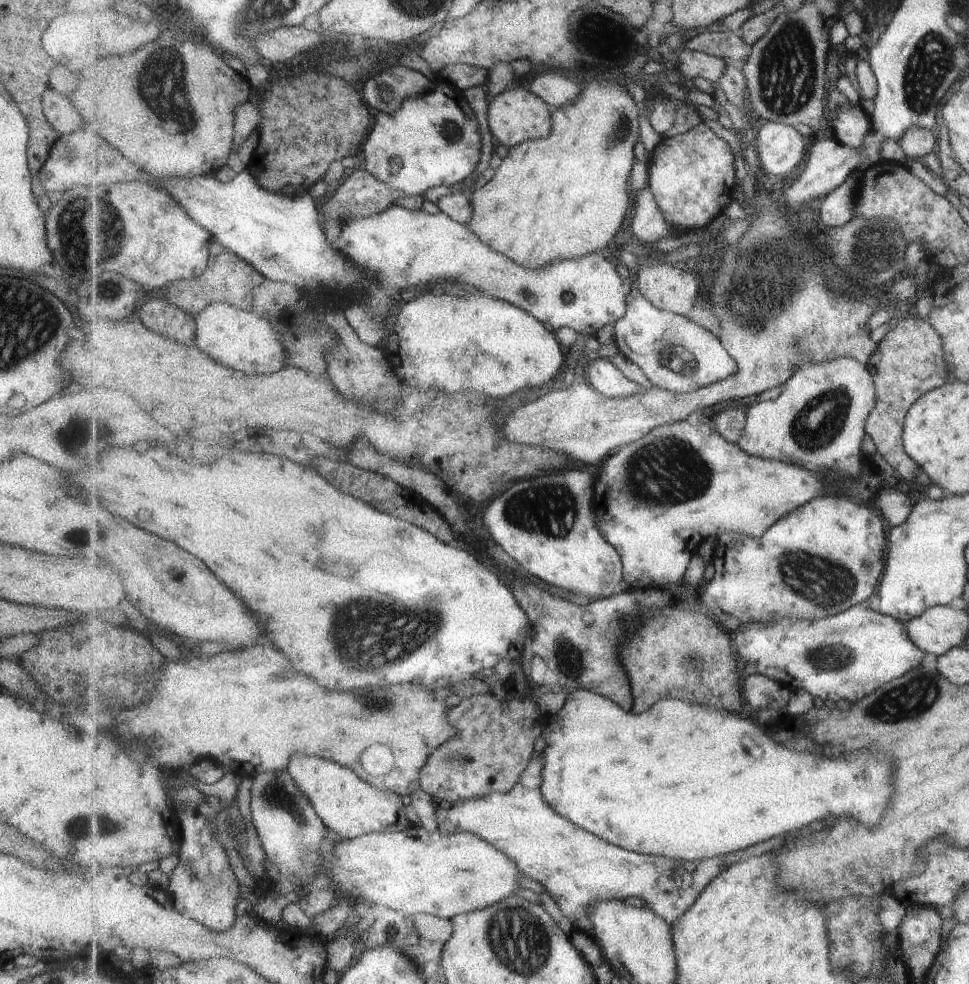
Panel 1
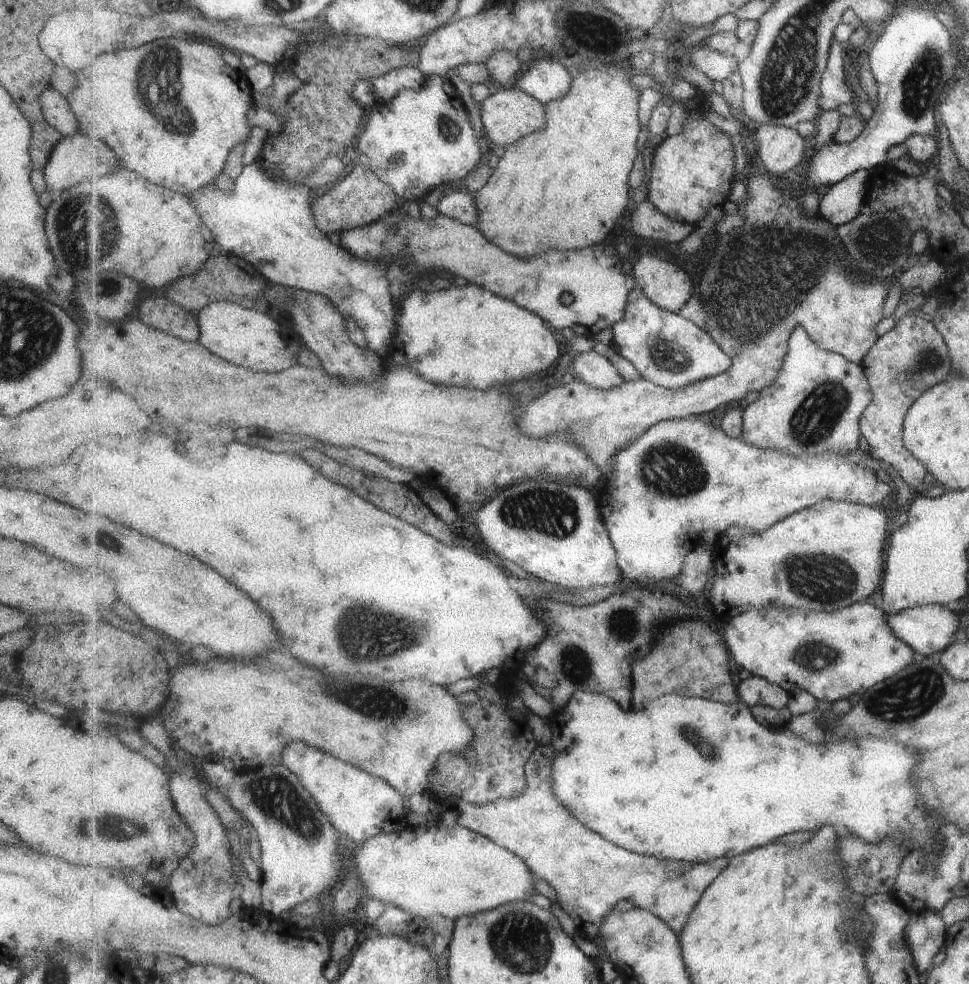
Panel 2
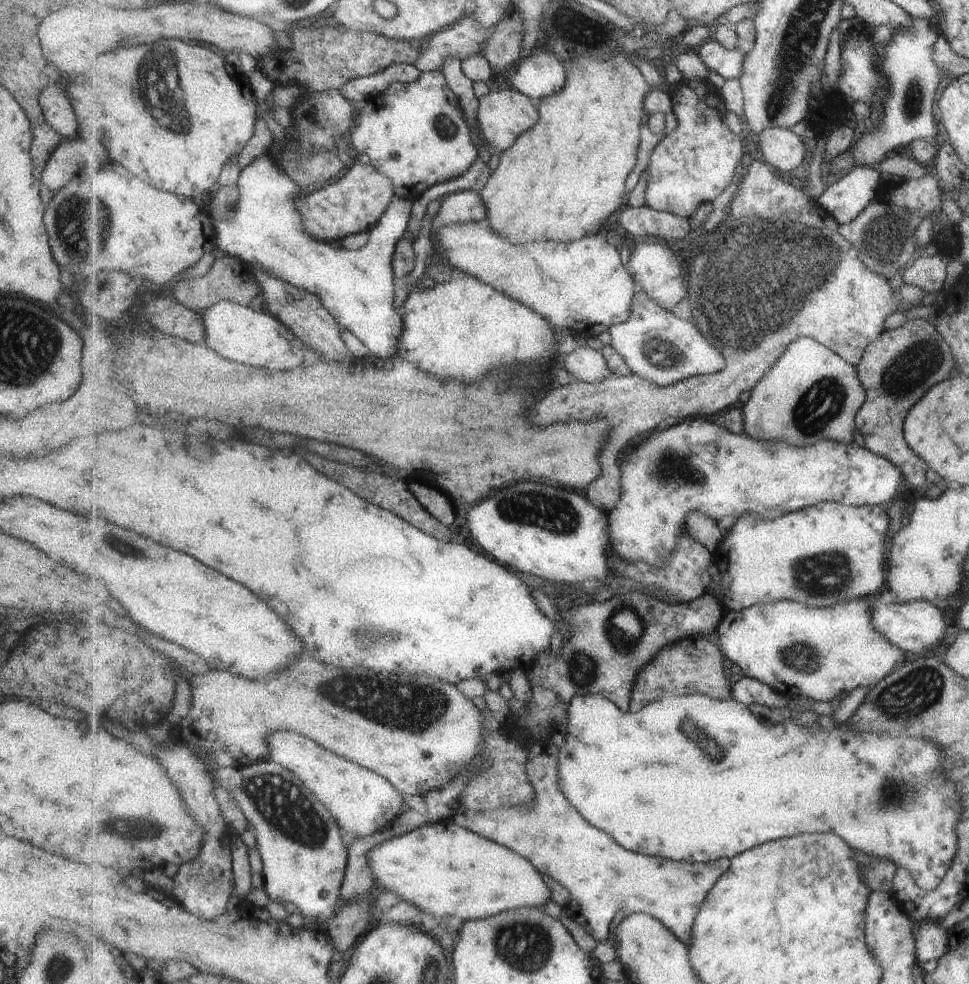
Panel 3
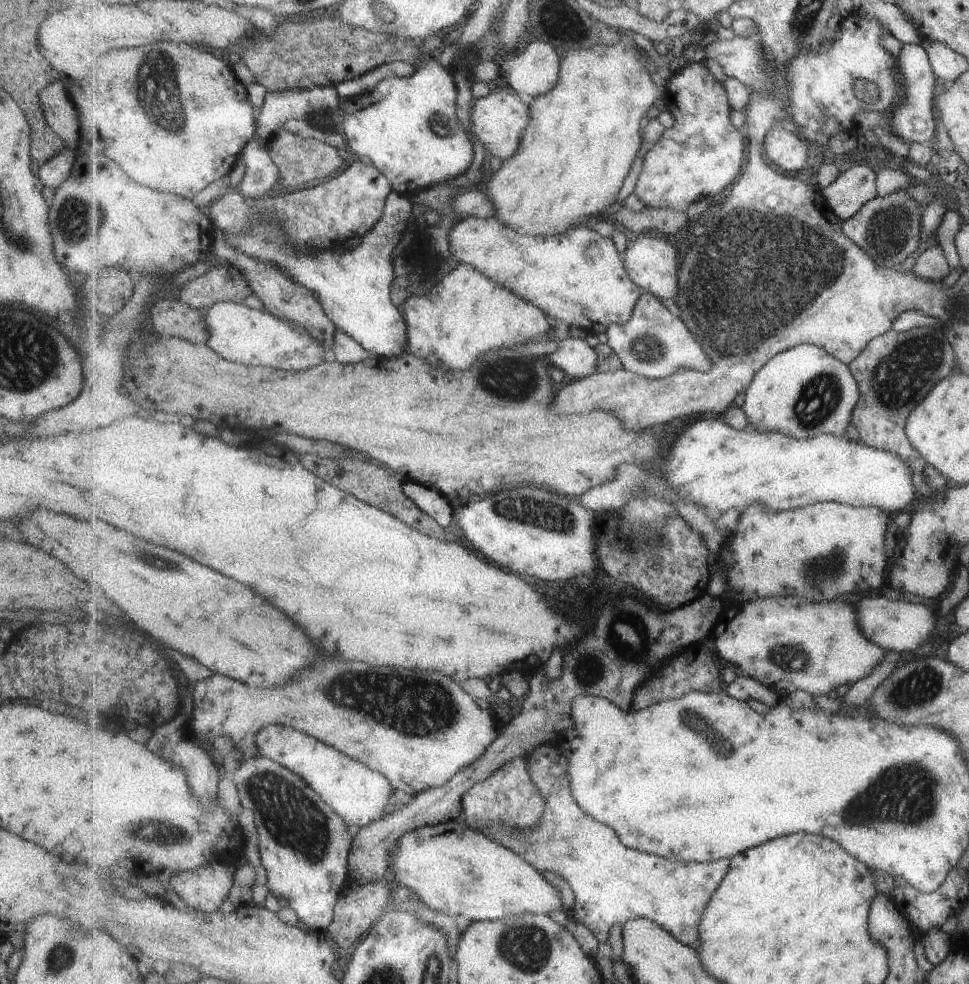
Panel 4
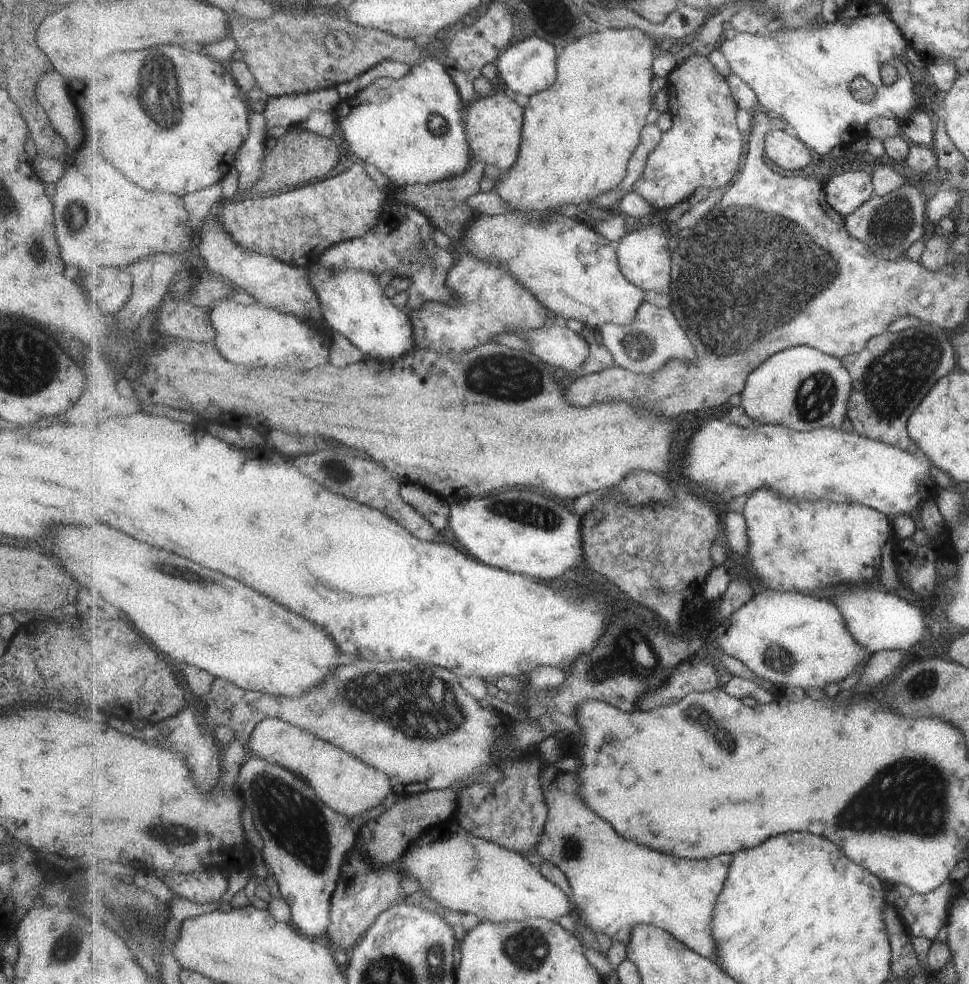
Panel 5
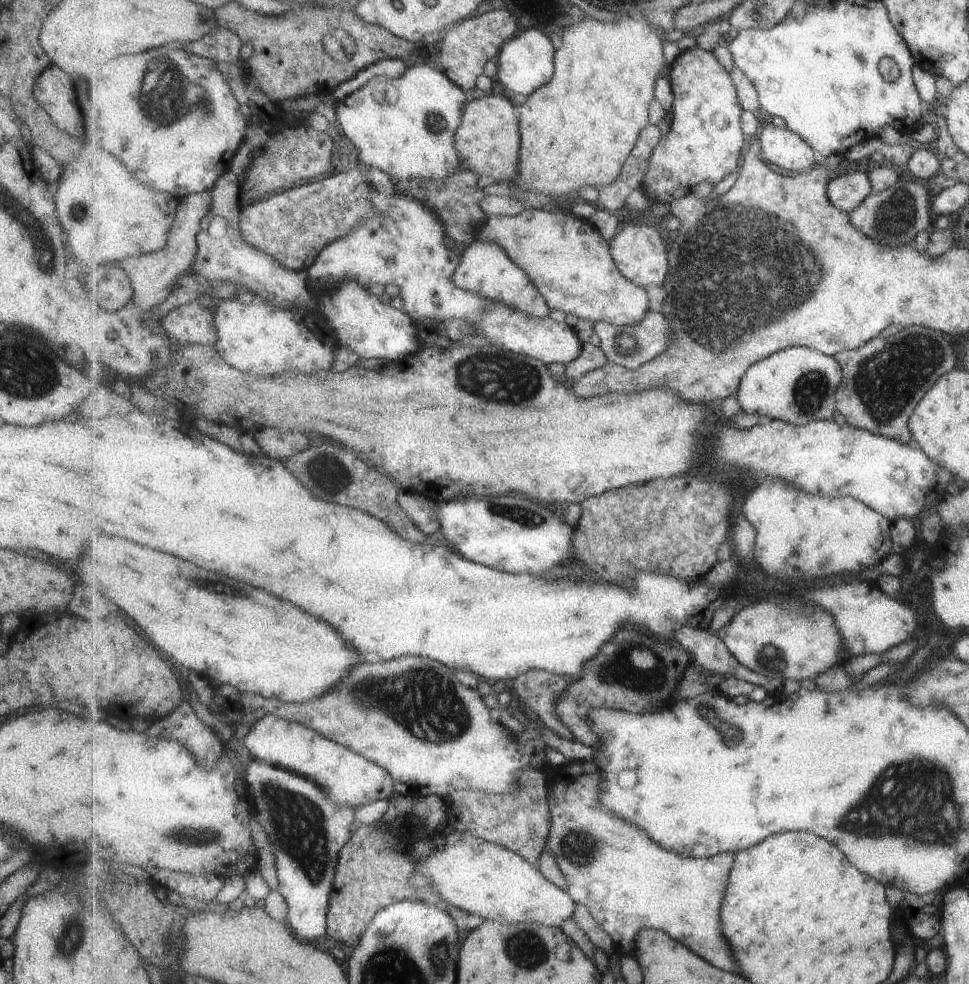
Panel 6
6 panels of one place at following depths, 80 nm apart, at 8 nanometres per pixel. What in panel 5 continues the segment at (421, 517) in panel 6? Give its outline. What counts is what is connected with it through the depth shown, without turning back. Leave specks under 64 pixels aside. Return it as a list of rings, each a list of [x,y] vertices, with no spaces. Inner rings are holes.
[[[403,483],[401,488],[402,497],[421,514],[435,524],[437,530],[445,530],[450,526],[450,504],[435,493],[431,494],[427,488],[413,486],[413,484]]]

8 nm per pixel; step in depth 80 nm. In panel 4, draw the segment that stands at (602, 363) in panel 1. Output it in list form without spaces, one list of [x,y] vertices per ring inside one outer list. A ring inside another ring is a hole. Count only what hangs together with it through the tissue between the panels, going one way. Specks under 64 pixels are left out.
[[[568,336],[562,341],[555,339],[555,342],[559,344],[559,349],[549,354],[549,365],[561,368],[569,377],[579,380],[599,372],[598,354],[585,338],[574,339]]]

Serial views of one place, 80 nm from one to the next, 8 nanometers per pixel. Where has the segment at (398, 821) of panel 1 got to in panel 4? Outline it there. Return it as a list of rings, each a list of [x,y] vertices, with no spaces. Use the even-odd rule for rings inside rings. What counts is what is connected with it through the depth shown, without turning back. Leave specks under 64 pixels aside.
[[[271,726],[263,736],[259,736],[258,745],[263,757],[275,760],[277,764],[298,774],[319,796],[342,816],[349,828],[360,830],[382,819],[397,808],[395,805],[395,787],[380,772],[367,765],[351,760],[349,756],[337,752],[335,748],[323,744],[323,741],[307,733],[287,726]]]

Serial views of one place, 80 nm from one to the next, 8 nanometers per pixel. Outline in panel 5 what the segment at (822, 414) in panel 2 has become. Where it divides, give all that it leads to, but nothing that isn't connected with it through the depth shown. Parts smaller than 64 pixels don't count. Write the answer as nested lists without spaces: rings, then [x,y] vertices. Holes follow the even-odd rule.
[[[796,346],[785,349],[767,359],[754,370],[746,382],[741,394],[741,406],[747,414],[763,425],[783,425],[790,429],[806,433],[823,427],[836,429],[843,426],[850,410],[850,400],[854,393],[854,380],[846,365],[838,357],[823,354],[811,346]]]

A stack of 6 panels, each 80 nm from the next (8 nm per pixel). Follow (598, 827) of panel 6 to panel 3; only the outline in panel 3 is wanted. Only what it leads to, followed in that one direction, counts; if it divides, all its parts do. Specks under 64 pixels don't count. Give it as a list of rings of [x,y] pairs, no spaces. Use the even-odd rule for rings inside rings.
[[[556,738],[550,740],[539,739],[530,744],[530,758],[526,769],[530,781],[534,785],[535,799],[530,807],[499,807],[497,811],[477,812],[467,805],[461,804],[453,820],[458,825],[471,829],[473,832],[494,840],[521,856],[527,856],[539,872],[551,876],[570,894],[571,910],[584,918],[593,931],[593,938],[597,942],[607,942],[610,937],[609,926],[615,920],[618,910],[623,910],[627,916],[633,913],[645,913],[659,918],[666,924],[685,944],[689,944],[693,935],[693,926],[699,909],[706,902],[709,890],[718,883],[718,880],[730,870],[732,859],[721,859],[717,862],[690,863],[679,862],[666,858],[653,858],[625,850],[619,846],[613,836],[589,824],[577,808],[565,798],[561,790],[560,780],[560,750],[556,745]]]

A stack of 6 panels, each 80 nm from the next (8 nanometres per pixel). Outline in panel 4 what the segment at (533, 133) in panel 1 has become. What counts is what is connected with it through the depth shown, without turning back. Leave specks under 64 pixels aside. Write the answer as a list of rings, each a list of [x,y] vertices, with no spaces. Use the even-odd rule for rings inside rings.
[[[513,89],[493,91],[489,96],[474,100],[472,114],[472,134],[483,144],[487,157],[494,156],[503,162],[513,156],[521,144],[526,128],[530,126],[532,116],[530,105],[525,104]]]

